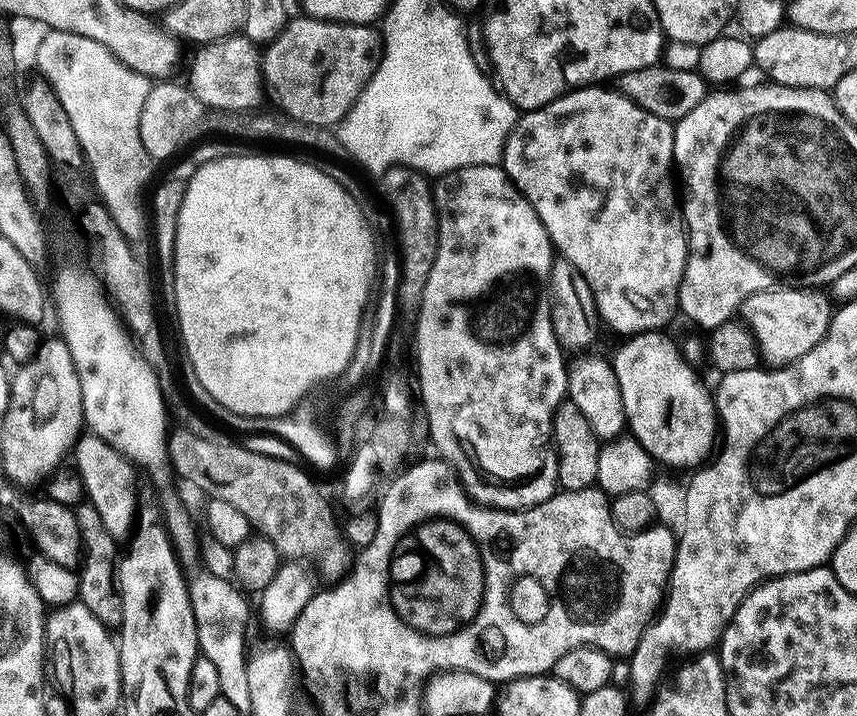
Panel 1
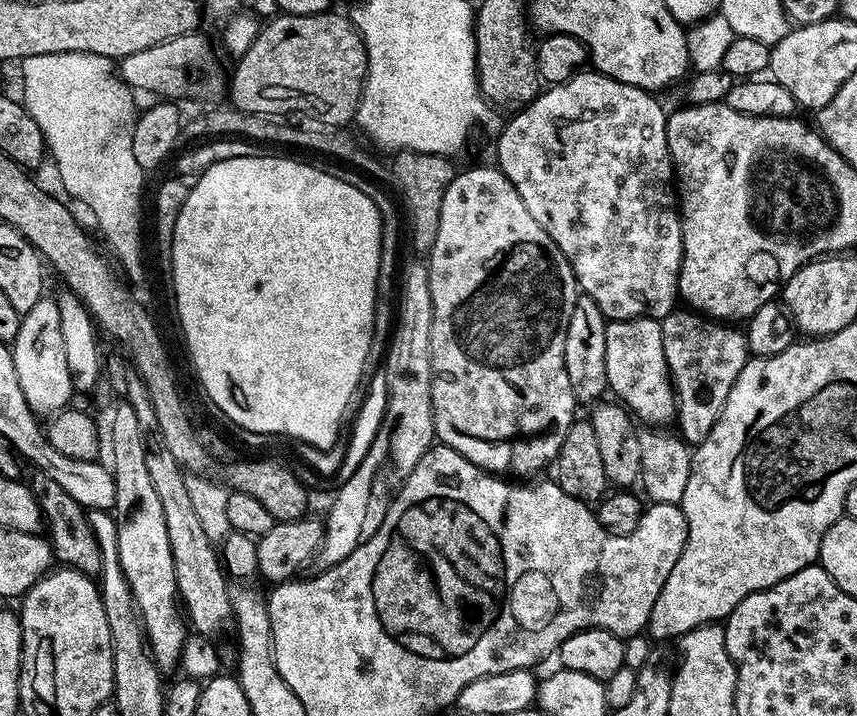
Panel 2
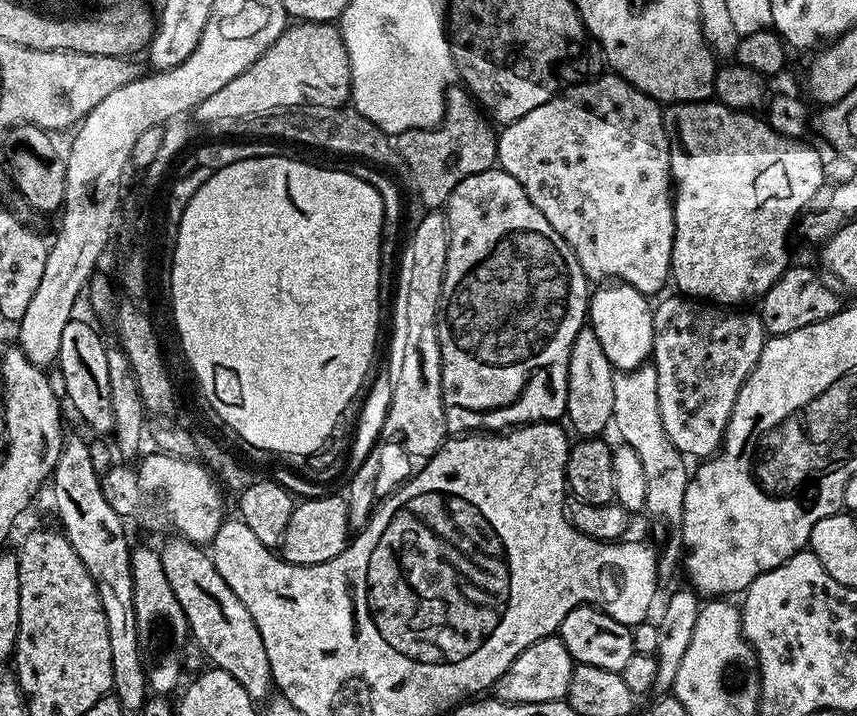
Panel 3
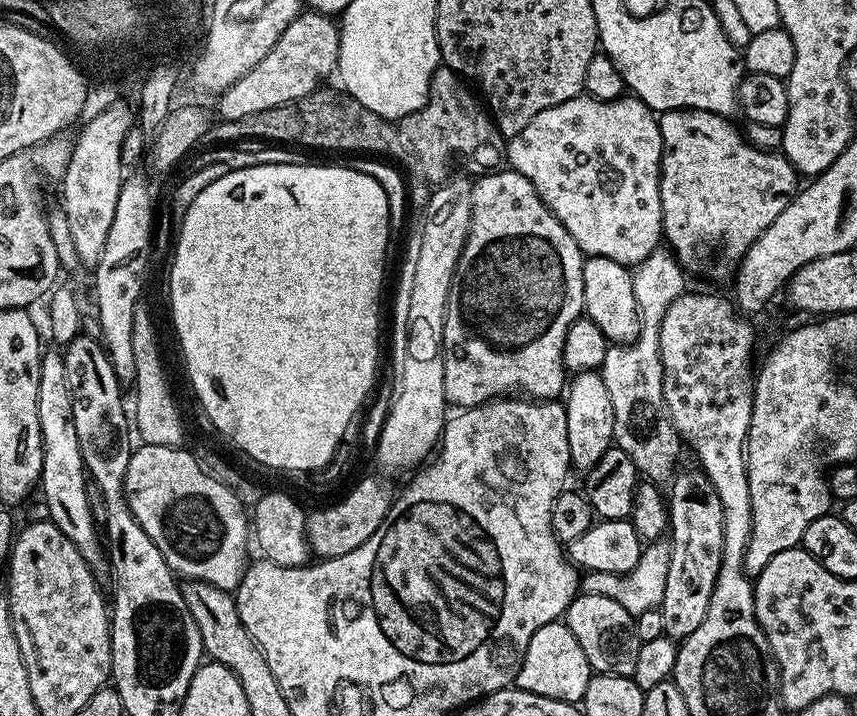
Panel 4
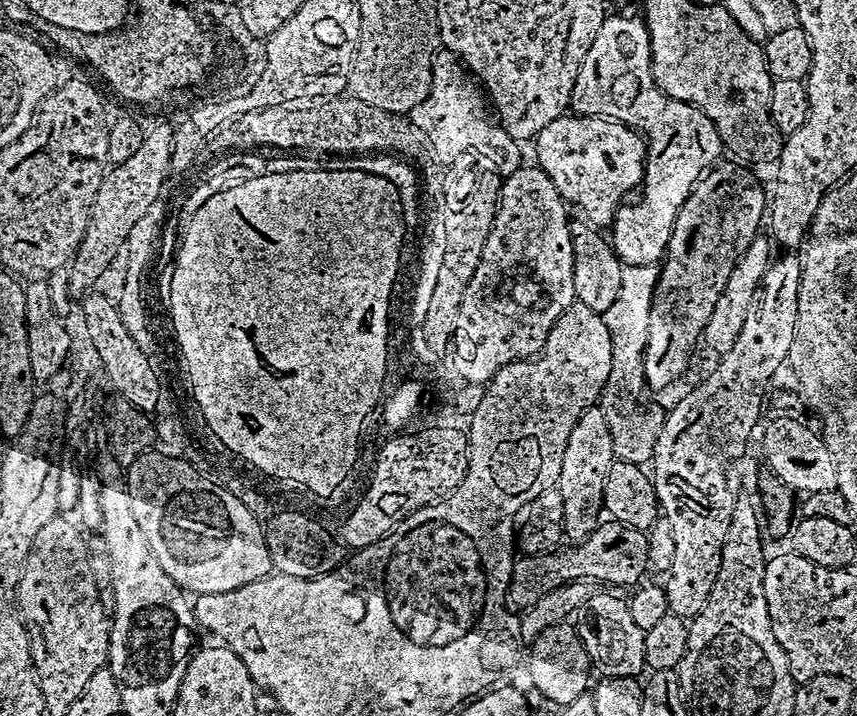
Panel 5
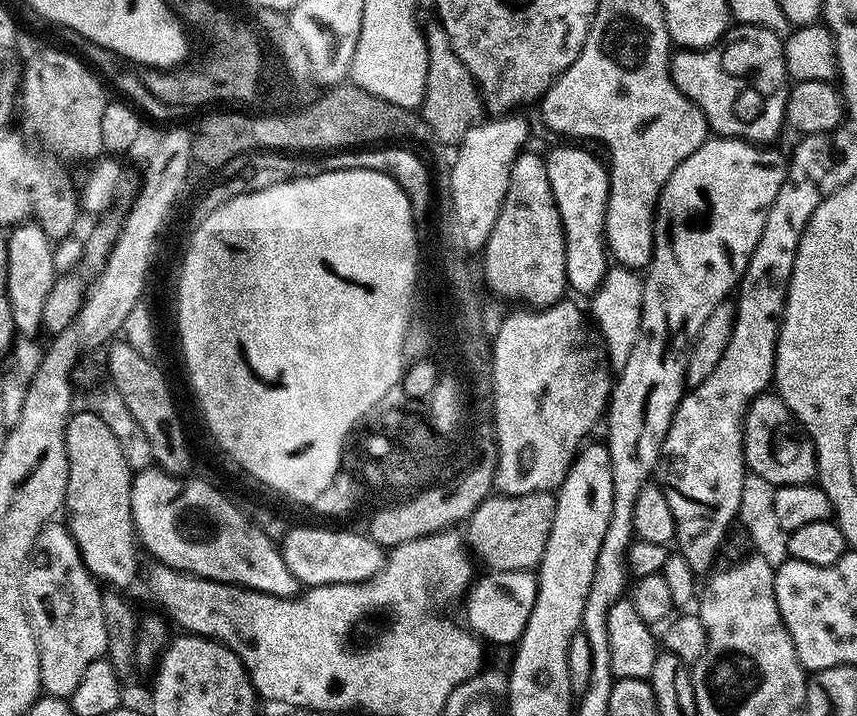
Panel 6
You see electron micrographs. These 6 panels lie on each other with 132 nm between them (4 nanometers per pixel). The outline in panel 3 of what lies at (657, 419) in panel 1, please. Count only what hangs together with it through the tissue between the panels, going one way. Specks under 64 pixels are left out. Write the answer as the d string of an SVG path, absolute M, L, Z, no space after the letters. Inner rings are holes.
M619 282L591 293L588 302L587 323L594 330L598 342L602 342L602 350L606 358L610 358L613 369L618 372L633 372L651 357L654 342L653 305L649 297L644 296L634 286Z

